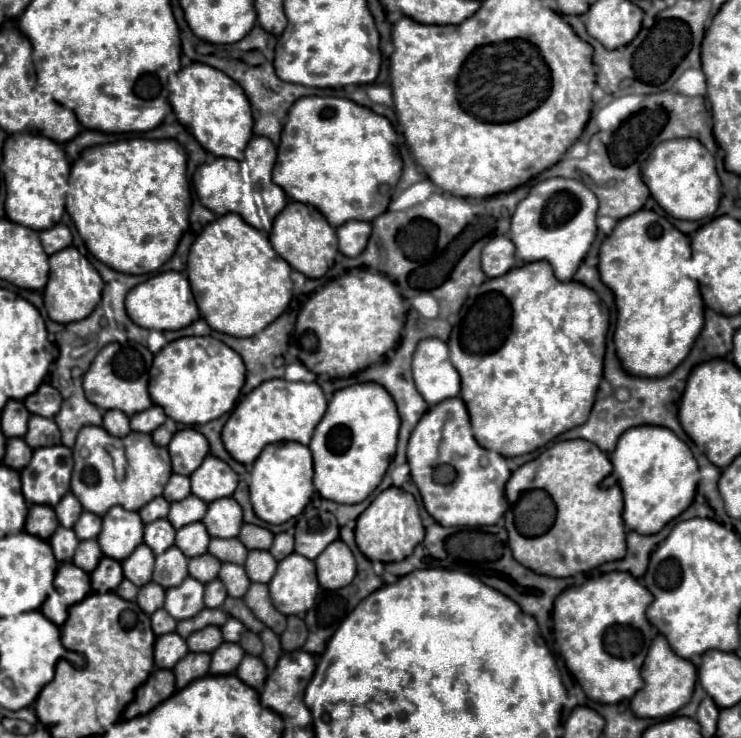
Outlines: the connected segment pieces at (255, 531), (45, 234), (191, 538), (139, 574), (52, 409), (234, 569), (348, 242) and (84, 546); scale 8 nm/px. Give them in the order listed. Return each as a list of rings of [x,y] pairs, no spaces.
[[[243,525],[239,531],[239,539],[247,549],[269,549],[273,543],[273,533],[259,525]]]
[[[57,223],[53,225],[51,229],[45,229],[39,233],[41,237],[41,243],[43,243],[43,249],[47,255],[51,253],[57,253],[59,249],[65,249],[71,245],[71,231],[67,225],[63,223]]]
[[[197,521],[197,523],[189,523],[181,529],[177,529],[177,537],[175,537],[175,545],[179,549],[183,549],[183,553],[187,557],[197,557],[207,553],[207,545],[209,545],[211,537],[207,533],[207,527]]]
[[[143,543],[121,563],[123,565],[123,575],[125,575],[125,579],[129,579],[137,587],[141,587],[141,585],[151,581],[153,563],[155,563],[153,551]]]
[[[43,383],[39,385],[39,389],[35,393],[31,393],[25,401],[27,409],[33,413],[33,415],[41,415],[41,417],[53,417],[59,407],[61,407],[61,397],[59,397],[59,391],[55,387],[51,387],[49,383]]]
[[[223,563],[219,571],[219,579],[225,583],[227,593],[231,597],[243,597],[251,585],[245,569],[235,563]]]
[[[347,221],[337,227],[338,249],[347,257],[357,257],[369,241],[372,226],[367,221]]]
[[[87,539],[87,541],[79,543],[79,549],[75,551],[73,563],[79,565],[83,571],[91,573],[91,569],[95,569],[95,565],[99,563],[99,559],[101,559],[99,543],[95,539]]]

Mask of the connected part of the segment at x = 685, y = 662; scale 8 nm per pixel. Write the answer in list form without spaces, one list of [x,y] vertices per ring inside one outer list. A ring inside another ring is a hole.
[[[657,635],[651,643],[651,649],[647,653],[647,661],[641,669],[641,677],[645,685],[633,695],[631,699],[631,711],[637,717],[651,717],[651,719],[667,719],[673,713],[677,713],[683,705],[689,703],[693,695],[693,687],[697,681],[697,669],[689,659],[679,657],[667,643],[663,635]]]

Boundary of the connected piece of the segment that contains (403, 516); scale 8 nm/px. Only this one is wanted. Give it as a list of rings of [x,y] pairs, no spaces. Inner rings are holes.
[[[389,487],[381,491],[375,501],[359,515],[357,527],[355,527],[355,541],[363,555],[371,561],[381,561],[381,563],[391,563],[391,561],[403,561],[413,553],[413,549],[423,541],[425,529],[419,517],[417,503],[411,493],[399,489],[399,487]]]

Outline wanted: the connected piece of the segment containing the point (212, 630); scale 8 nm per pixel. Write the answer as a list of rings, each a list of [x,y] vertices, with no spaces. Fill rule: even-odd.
[[[209,625],[205,629],[199,629],[195,633],[191,633],[187,637],[187,645],[189,645],[189,651],[195,651],[195,653],[211,653],[215,651],[219,645],[223,643],[223,637],[221,637],[221,631],[219,627],[215,625]]]

